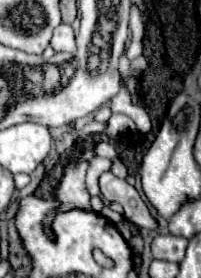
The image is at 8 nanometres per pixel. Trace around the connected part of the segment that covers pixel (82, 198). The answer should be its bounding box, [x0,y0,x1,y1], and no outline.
[56,163,92,211]

